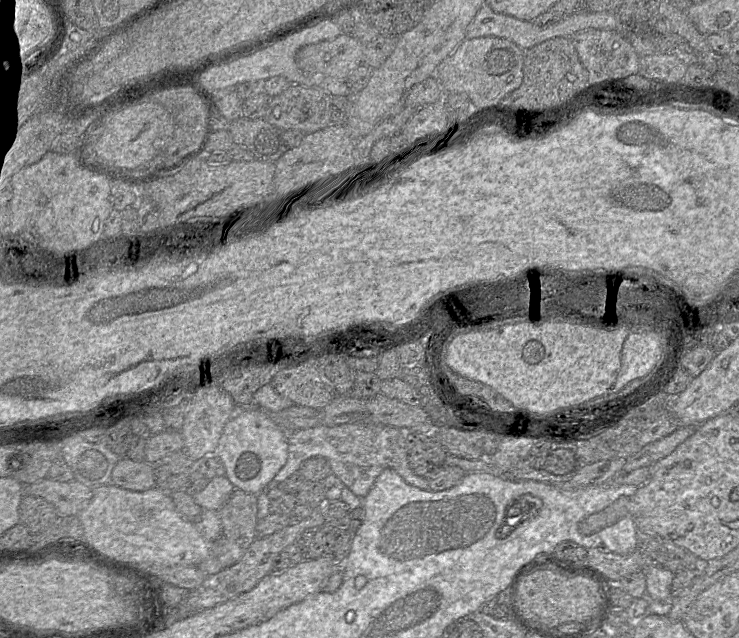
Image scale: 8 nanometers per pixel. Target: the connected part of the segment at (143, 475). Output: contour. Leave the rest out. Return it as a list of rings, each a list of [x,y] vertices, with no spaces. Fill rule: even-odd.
[[[121,458],[112,471],[112,483],[132,491],[146,491],[156,486],[154,468],[145,461]]]

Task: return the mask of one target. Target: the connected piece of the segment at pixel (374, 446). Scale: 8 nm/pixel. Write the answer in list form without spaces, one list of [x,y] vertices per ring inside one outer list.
[[[348,422],[338,425],[316,425],[306,429],[288,432],[288,459],[271,483],[280,483],[299,470],[301,463],[314,456],[323,456],[330,462],[332,473],[356,495],[364,498],[377,477],[386,469],[396,471],[408,484],[422,490],[430,490],[427,478],[416,475],[407,460],[407,429],[373,422]]]

